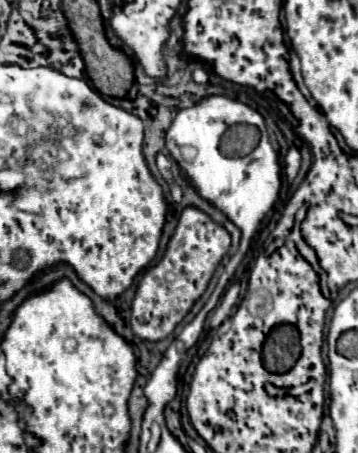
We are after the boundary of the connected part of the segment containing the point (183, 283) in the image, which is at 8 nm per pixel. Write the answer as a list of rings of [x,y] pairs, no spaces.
[[[186,207],[180,215],[178,227],[168,243],[168,249],[162,261],[156,267],[150,267],[132,301],[132,331],[144,341],[160,341],[168,337],[174,327],[186,317],[196,299],[206,291],[216,267],[230,249],[230,233],[214,223],[198,207]]]

